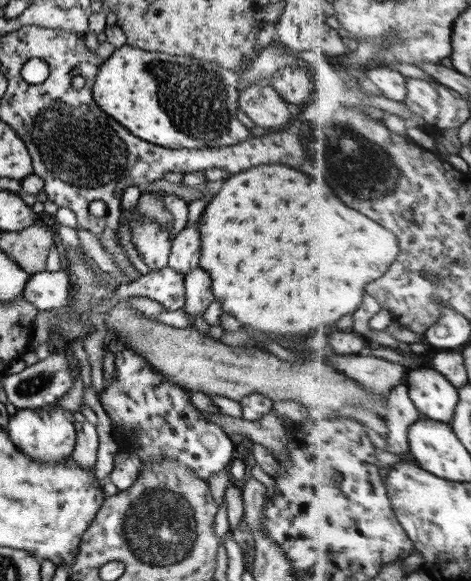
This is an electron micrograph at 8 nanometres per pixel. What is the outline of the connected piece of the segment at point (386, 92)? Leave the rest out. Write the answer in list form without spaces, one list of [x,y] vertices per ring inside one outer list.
[[[373,64],[363,71],[385,98],[404,102],[407,94],[406,77],[387,66]]]

